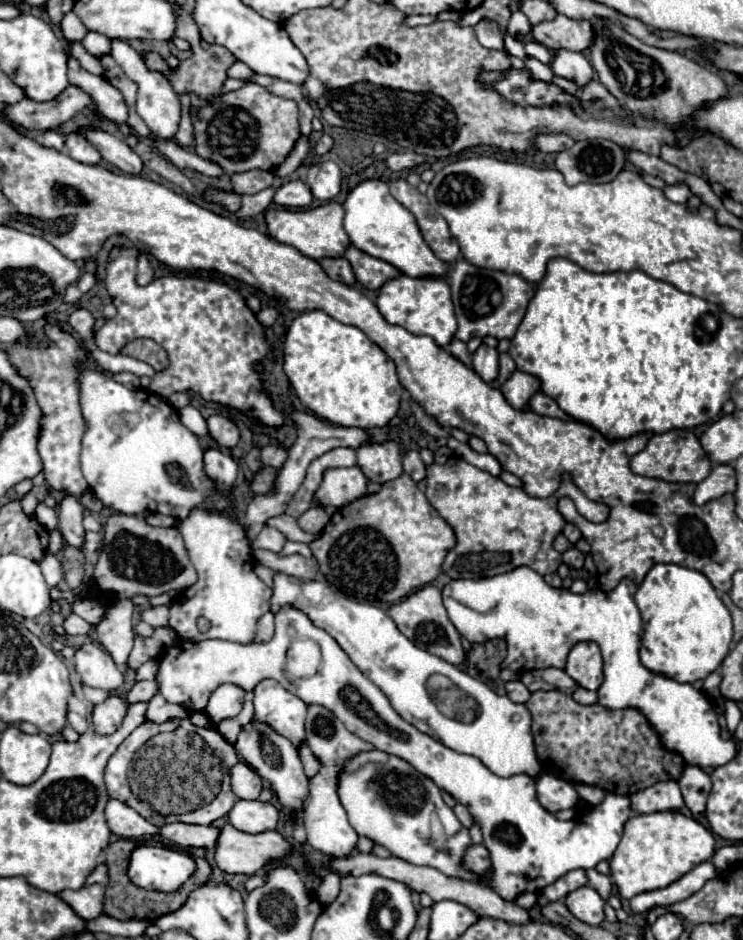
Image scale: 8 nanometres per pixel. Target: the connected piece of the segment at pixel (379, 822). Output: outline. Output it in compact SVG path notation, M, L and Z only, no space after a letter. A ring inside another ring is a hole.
M377 749L371 753L359 753L347 761L341 773L339 797L349 815L349 823L361 837L373 839L387 847L391 855L413 865L427 865L451 877L479 881L479 877L471 877L471 873L459 869L459 861L467 845L471 845L469 831L443 803L441 789L429 777L415 771L407 761Z

